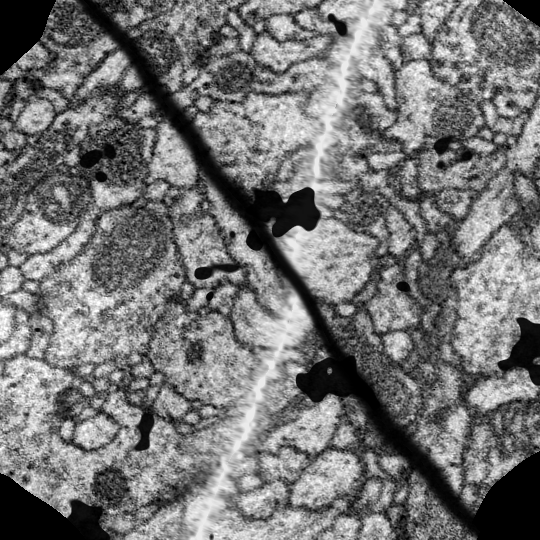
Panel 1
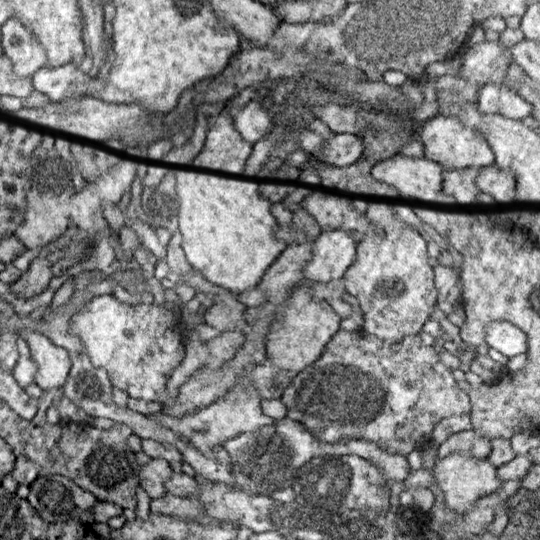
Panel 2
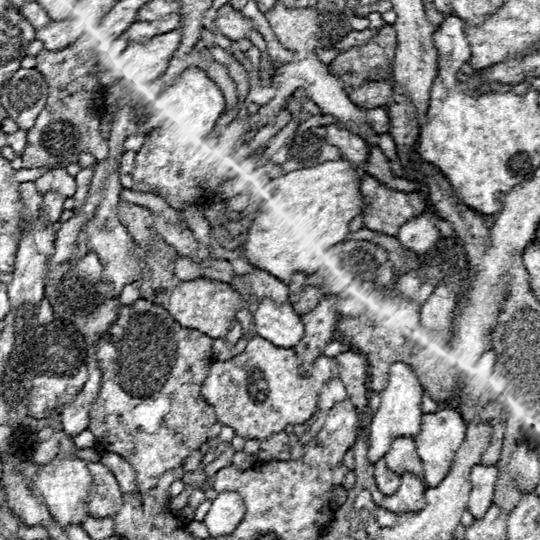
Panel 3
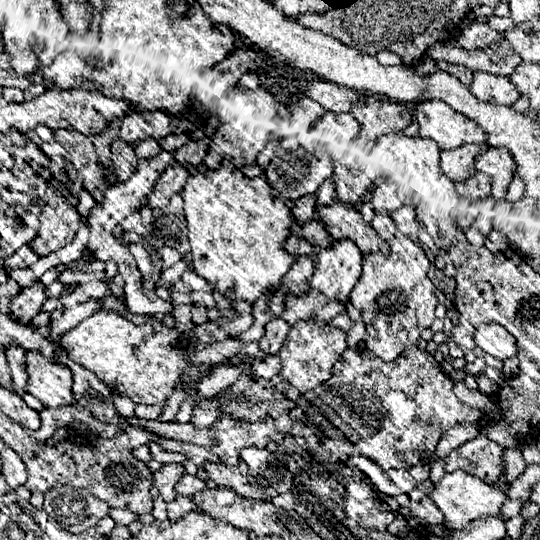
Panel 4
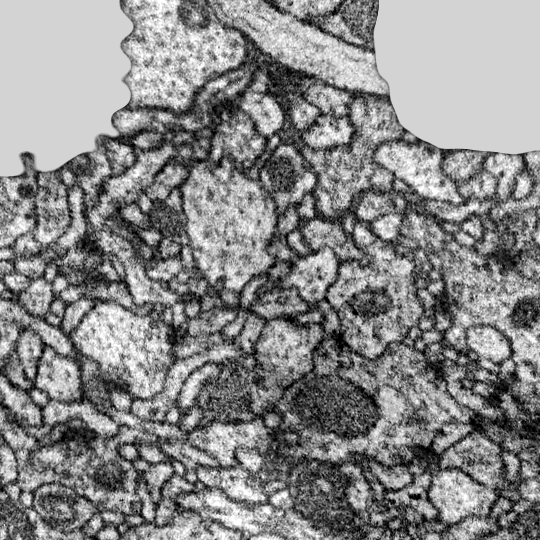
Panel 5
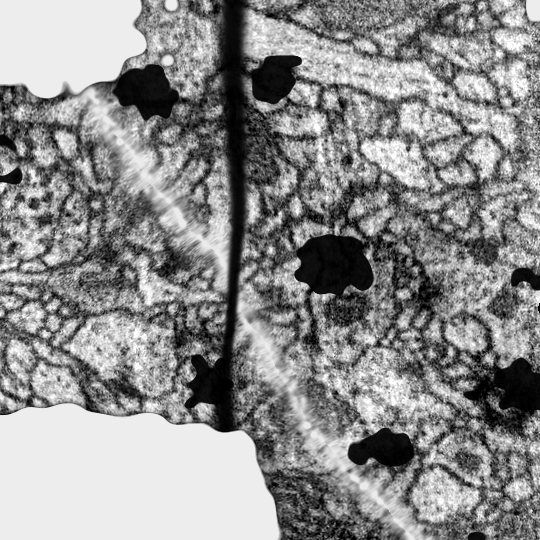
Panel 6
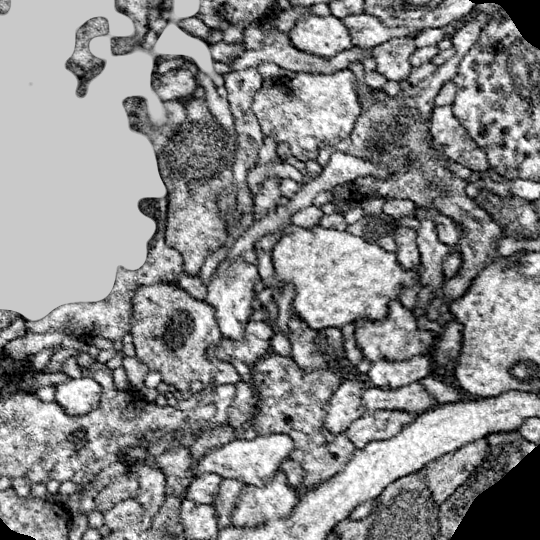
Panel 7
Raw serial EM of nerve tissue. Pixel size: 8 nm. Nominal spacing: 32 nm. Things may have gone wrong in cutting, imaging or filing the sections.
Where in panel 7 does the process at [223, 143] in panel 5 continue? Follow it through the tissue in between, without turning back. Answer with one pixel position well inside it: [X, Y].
[395, 339]

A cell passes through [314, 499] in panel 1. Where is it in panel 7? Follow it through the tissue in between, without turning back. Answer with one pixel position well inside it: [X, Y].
[254, 505]

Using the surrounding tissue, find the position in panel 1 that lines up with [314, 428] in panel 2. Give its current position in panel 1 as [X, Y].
[117, 212]

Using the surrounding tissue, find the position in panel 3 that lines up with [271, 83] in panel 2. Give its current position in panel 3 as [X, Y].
[460, 247]

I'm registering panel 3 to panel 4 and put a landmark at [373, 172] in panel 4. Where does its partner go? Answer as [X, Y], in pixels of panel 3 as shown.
[369, 351]

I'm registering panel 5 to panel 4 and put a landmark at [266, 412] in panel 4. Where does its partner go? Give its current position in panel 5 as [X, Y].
[252, 406]

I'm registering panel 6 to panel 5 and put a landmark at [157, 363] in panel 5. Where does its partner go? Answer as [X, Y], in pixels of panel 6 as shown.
[165, 362]

